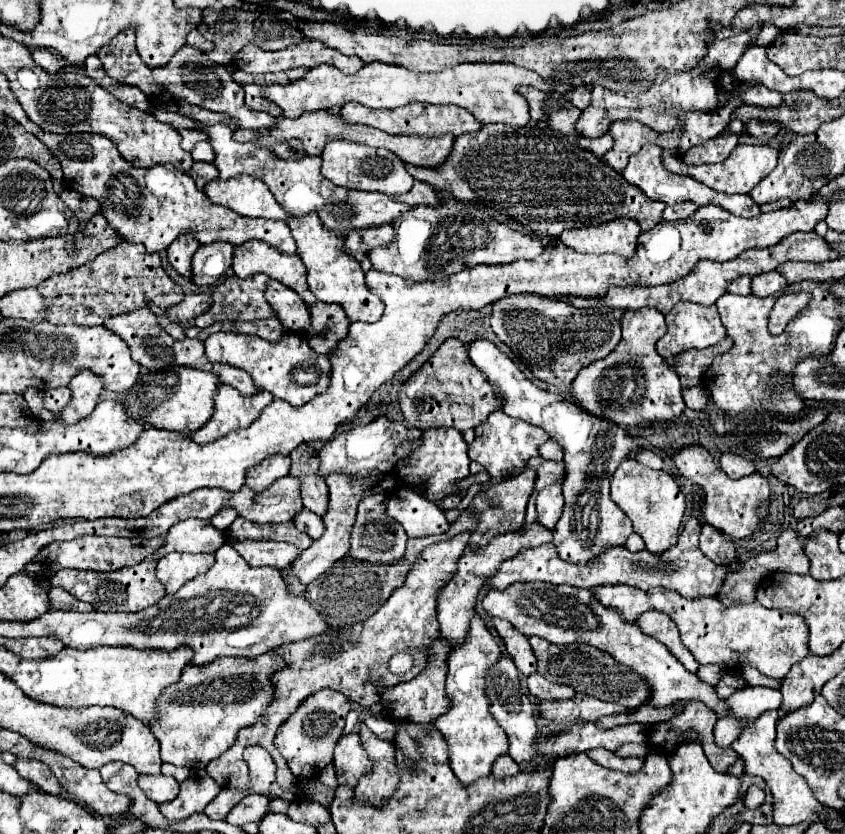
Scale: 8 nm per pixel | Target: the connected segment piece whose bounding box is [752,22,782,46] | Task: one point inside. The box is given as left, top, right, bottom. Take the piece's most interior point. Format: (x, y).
(768, 32)

